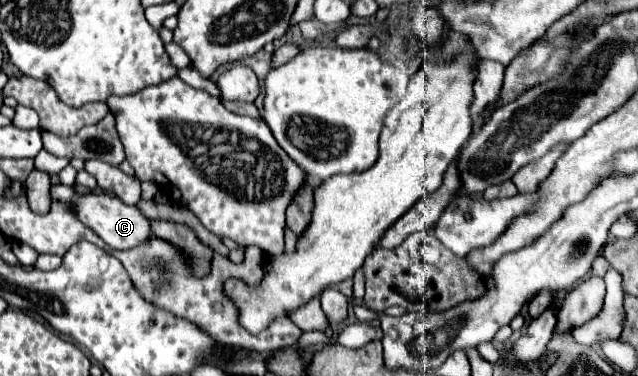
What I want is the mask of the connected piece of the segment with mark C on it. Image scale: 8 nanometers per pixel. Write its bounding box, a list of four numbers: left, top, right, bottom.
[51,184,153,250]

